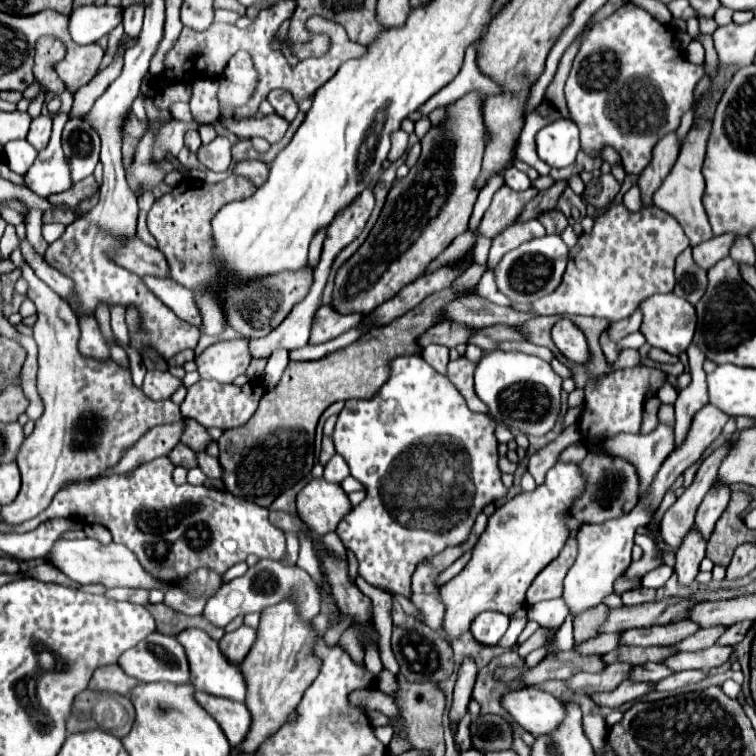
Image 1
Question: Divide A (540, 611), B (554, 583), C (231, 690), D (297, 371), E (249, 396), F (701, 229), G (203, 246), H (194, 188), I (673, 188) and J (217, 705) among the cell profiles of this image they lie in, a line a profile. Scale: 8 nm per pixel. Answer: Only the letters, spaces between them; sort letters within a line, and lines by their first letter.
A
B
C
D
E
F I
G H
J

